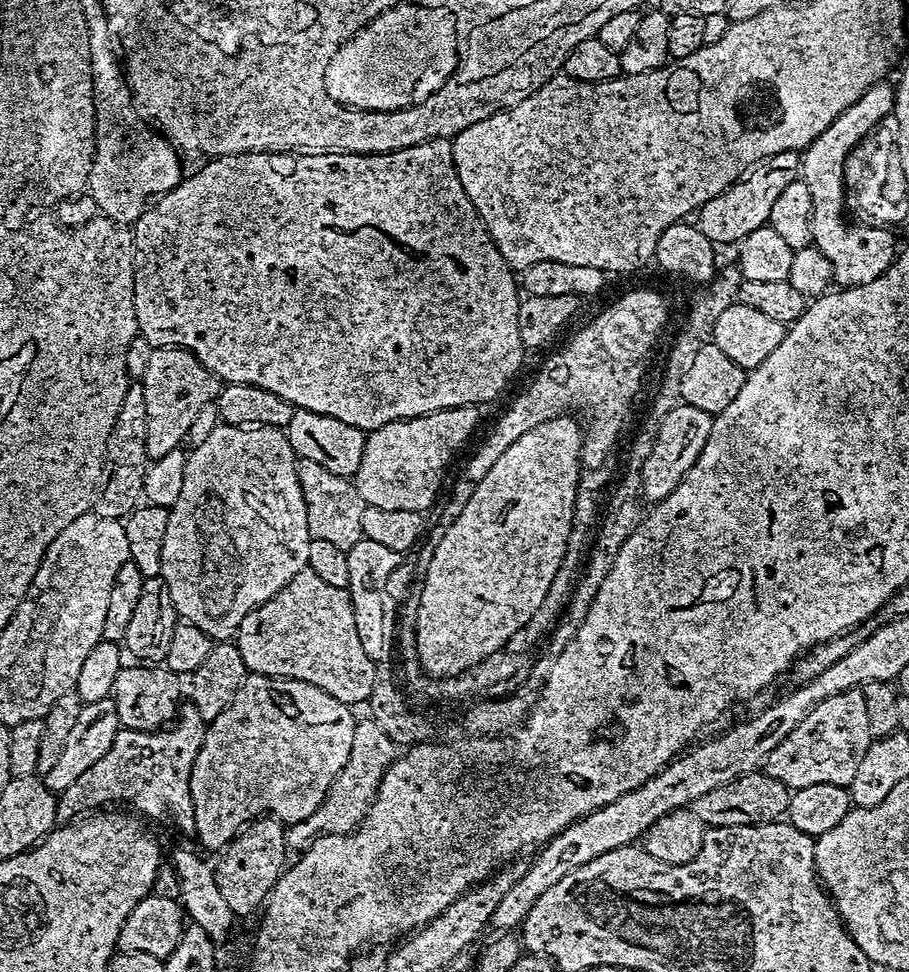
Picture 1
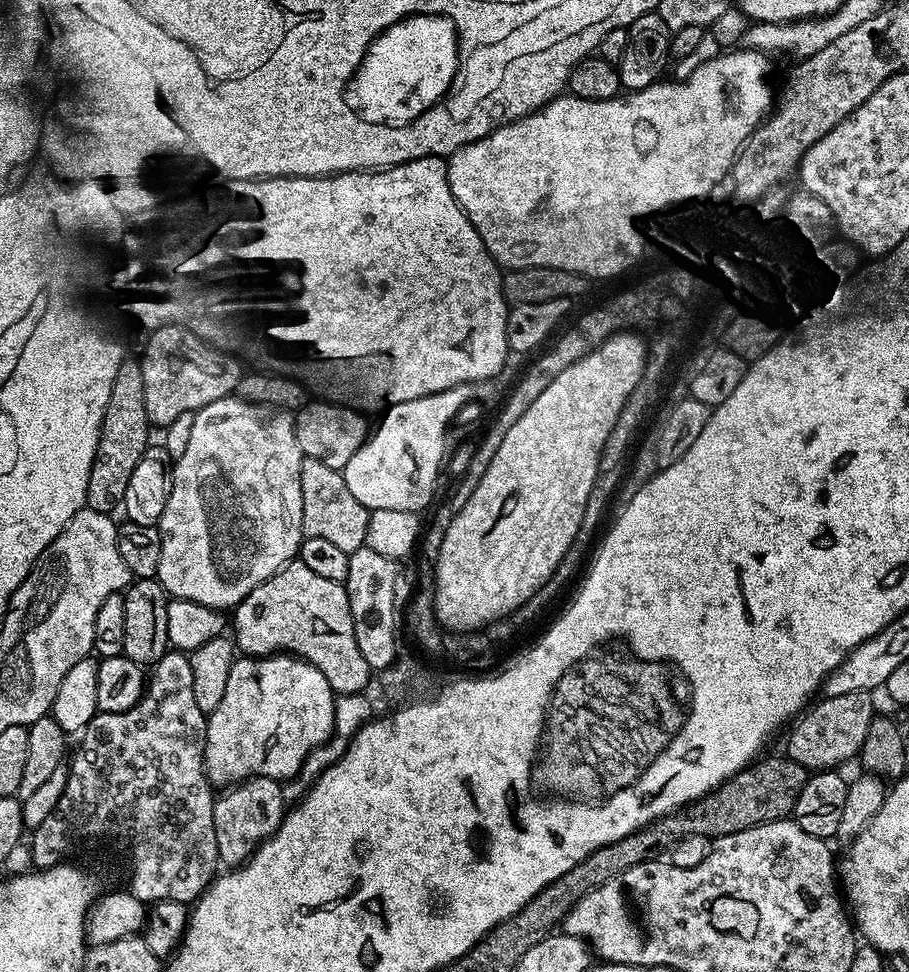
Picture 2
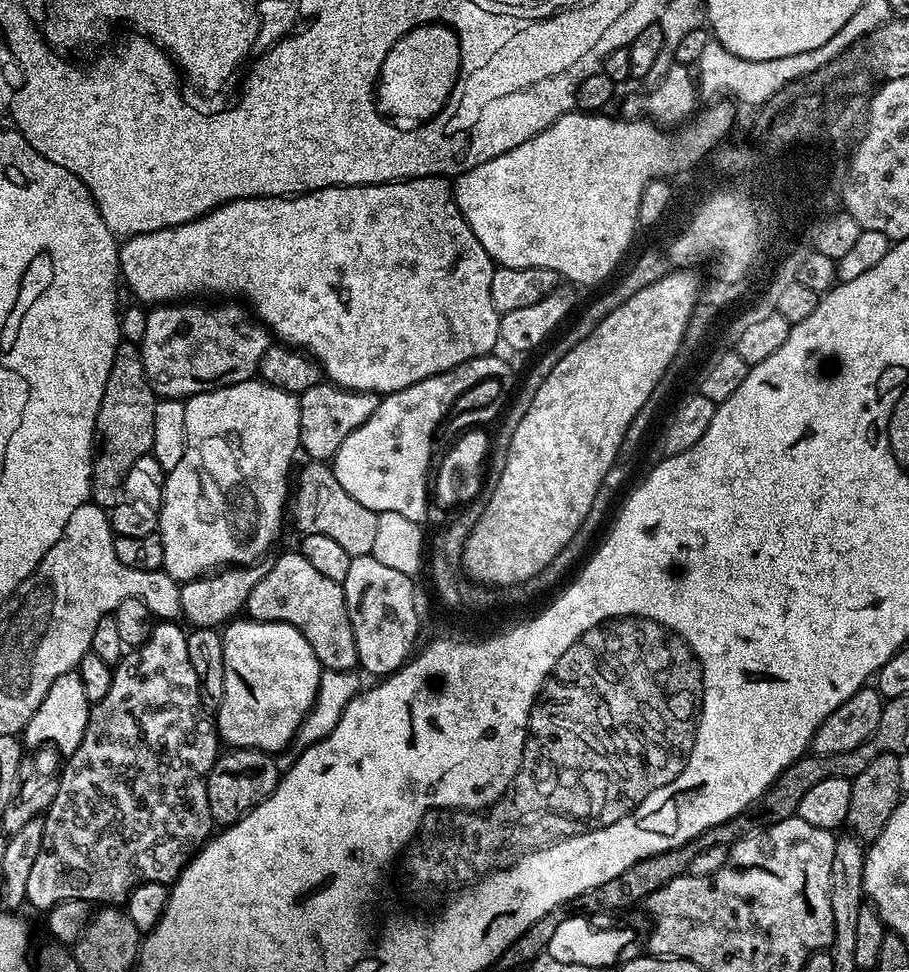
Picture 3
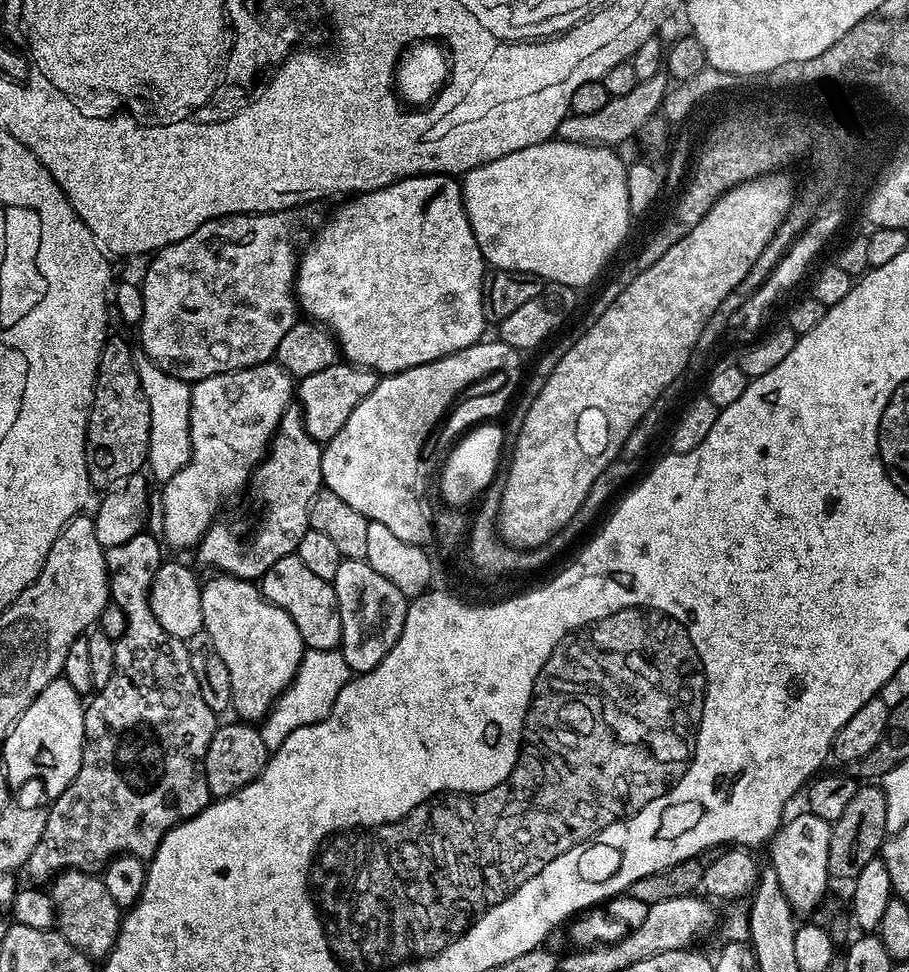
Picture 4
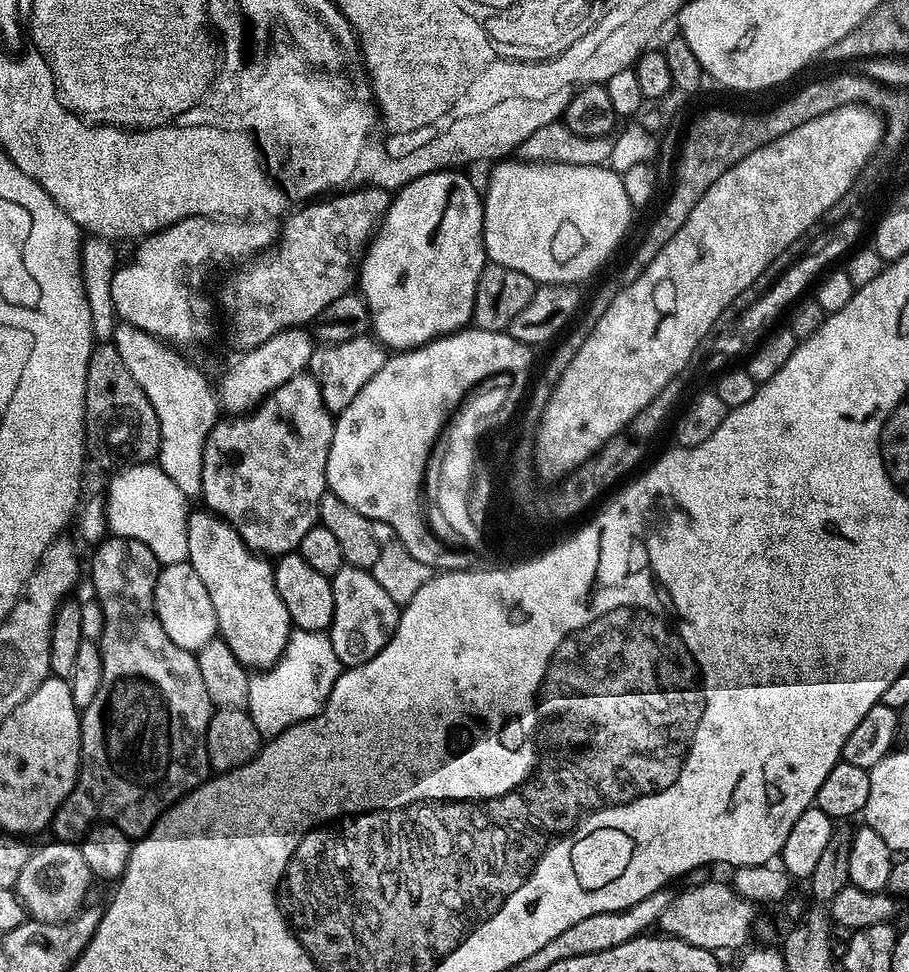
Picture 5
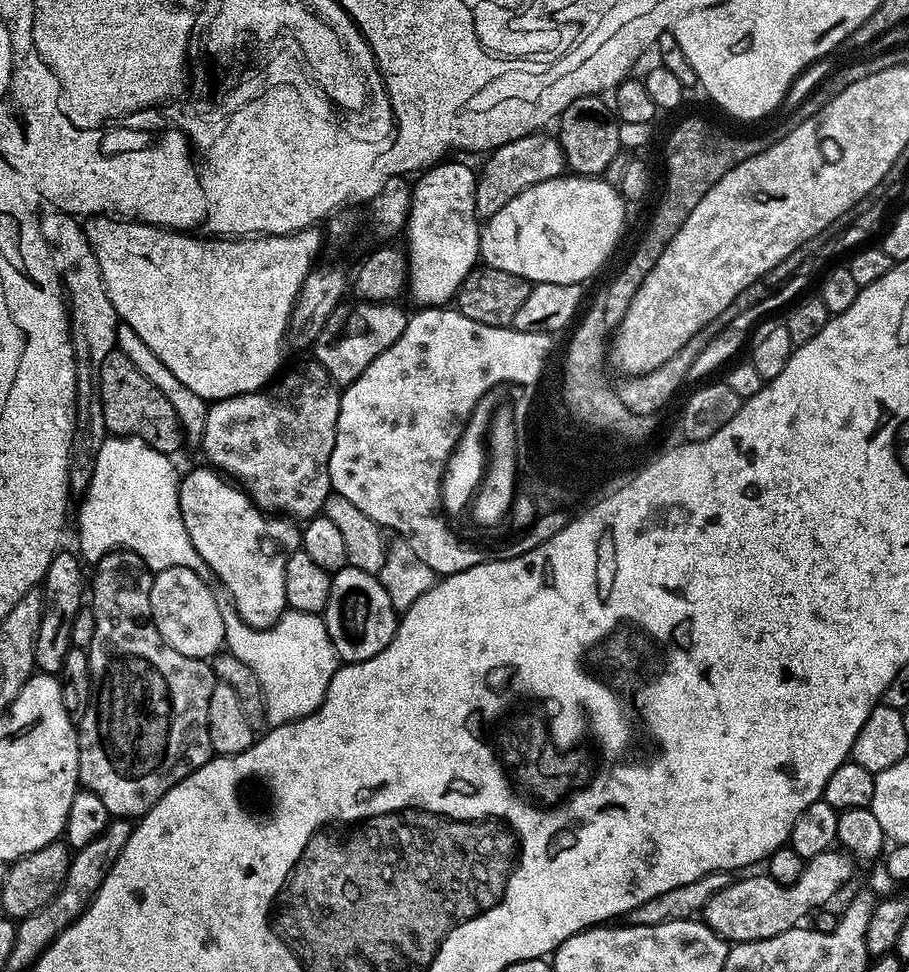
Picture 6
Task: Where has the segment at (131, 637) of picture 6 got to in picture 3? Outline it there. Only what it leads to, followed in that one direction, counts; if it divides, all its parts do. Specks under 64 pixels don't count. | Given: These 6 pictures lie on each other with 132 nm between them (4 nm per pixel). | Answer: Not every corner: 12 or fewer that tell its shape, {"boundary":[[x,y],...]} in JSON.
{"boundary":[[188,638],[125,651],[26,901],[120,906],[214,832]]}

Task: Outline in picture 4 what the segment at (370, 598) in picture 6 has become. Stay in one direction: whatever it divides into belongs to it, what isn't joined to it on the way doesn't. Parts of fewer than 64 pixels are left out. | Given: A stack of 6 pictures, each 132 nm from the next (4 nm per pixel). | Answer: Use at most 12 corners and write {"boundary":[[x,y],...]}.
{"boundary":[[341,559],[332,589],[353,673],[394,650],[409,597],[367,560]]}

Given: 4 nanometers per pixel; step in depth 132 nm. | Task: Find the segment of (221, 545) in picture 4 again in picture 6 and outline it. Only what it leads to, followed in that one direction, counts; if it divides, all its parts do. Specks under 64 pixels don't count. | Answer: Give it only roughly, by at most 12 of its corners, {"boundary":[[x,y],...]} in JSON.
{"boundary":[[315,358],[215,401],[199,447],[256,507],[332,491],[341,389]]}

